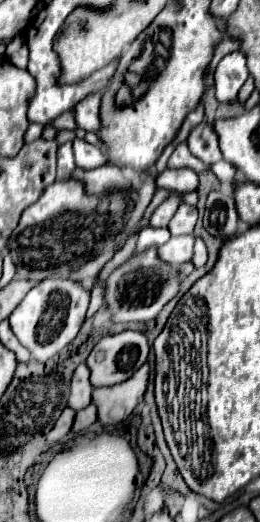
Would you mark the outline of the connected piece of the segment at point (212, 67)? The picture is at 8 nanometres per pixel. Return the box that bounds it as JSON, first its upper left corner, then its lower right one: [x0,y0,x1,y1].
[205,37,240,87]

